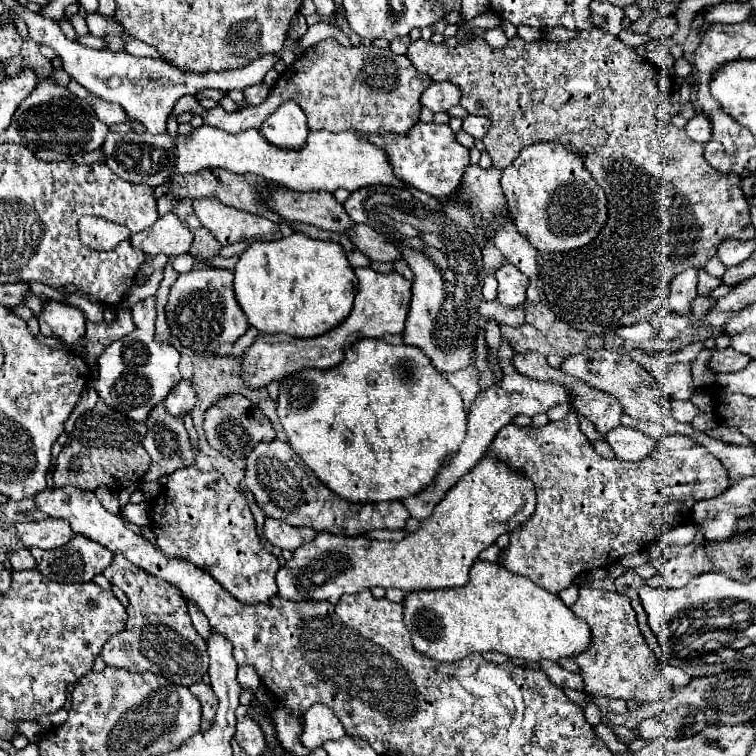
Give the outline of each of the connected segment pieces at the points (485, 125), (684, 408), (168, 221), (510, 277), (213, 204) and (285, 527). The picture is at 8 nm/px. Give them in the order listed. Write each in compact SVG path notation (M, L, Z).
M468 115L468 117L464 119L462 129L464 129L468 135L472 135L474 139L482 139L482 137L488 133L488 129L490 129L490 121L488 121L486 117L472 117L472 115Z
M672 401L670 409L672 409L672 417L676 421L688 421L690 423L696 415L700 415L700 409L692 401Z
M174 213L160 217L146 231L130 235L132 247L138 247L152 257L154 255L168 255L168 257L184 255L190 251L192 239L194 239L192 231L186 225L182 225Z
M504 265L496 269L496 279L498 279L498 297L496 301L506 307L518 307L524 305L526 299L526 287L528 287L528 277L520 273L514 265Z
M212 197L194 199L192 209L202 227L206 227L220 245L274 237L278 233L276 223L264 217L250 217L250 213L218 203L218 199Z
M268 517L264 523L264 537L270 545L278 545L280 549L296 551L304 543L312 541L316 537L316 531L312 531L312 527L294 527L294 525Z

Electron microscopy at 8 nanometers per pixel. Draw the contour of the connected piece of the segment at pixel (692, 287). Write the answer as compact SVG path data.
M688 269L672 281L670 295L668 295L668 309L672 313L692 315L692 303L696 299L696 283L698 283L696 269Z

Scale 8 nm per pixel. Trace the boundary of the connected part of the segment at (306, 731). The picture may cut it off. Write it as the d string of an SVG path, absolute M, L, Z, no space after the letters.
M314 705L312 709L308 709L308 713L302 719L300 743L308 751L322 747L324 741L328 741L328 739L342 739L344 735L346 735L346 731L338 723L334 711L324 705Z

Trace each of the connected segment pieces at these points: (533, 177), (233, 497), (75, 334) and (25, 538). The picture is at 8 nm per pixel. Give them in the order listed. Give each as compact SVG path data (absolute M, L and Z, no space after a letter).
M536 143L530 147L524 147L520 155L502 171L502 191L508 203L508 211L518 227L518 231L530 241L530 245L542 253L554 253L554 251L572 251L578 247L584 247L590 243L598 231L604 227L608 219L606 209L606 195L604 189L592 179L584 163L568 151L566 147L558 143Z
M196 465L174 471L168 477L168 483L162 487L160 495L156 499L152 499L150 519L152 519L150 527L156 535L156 543L166 555L182 557L182 559L194 563L196 567L208 571L240 603L246 603L246 605L268 603L270 597L276 595L278 587L274 583L274 575L280 569L278 559L270 553L270 549L266 545L262 545L262 541L256 533L254 517L250 513L250 507L248 507L242 491L234 489L220 471L200 471Z
M46 301L38 321L40 321L40 333L44 337L56 337L68 347L74 347L78 339L84 337L86 331L82 309L58 301Z
M52 517L36 523L18 523L16 529L24 547L40 547L40 549L62 547L74 535L68 521Z

